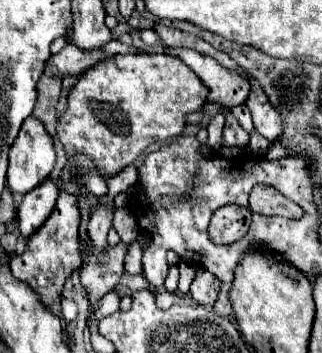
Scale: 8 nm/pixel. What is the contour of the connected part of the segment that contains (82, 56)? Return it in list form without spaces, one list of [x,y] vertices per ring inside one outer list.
[[[110,40],[104,44],[104,48],[96,48],[92,52],[82,52],[82,48],[74,48],[74,44],[66,44],[58,54],[52,54],[46,62],[44,76],[52,78],[66,78],[66,76],[80,76],[86,68],[92,64],[114,56],[114,54],[126,54],[126,52],[136,52],[134,46],[126,46],[120,40]]]

